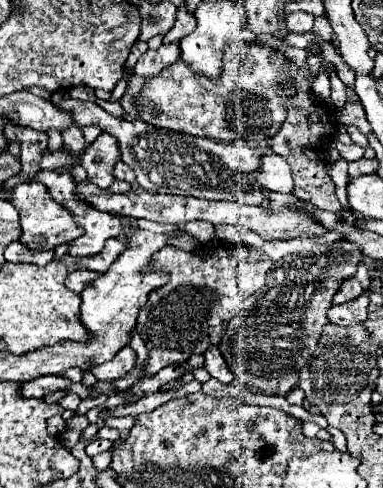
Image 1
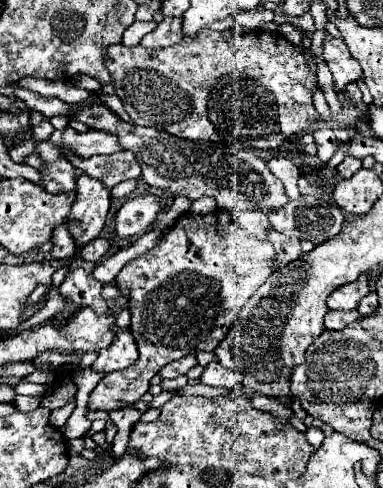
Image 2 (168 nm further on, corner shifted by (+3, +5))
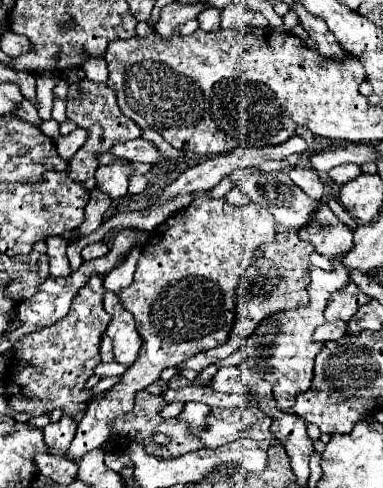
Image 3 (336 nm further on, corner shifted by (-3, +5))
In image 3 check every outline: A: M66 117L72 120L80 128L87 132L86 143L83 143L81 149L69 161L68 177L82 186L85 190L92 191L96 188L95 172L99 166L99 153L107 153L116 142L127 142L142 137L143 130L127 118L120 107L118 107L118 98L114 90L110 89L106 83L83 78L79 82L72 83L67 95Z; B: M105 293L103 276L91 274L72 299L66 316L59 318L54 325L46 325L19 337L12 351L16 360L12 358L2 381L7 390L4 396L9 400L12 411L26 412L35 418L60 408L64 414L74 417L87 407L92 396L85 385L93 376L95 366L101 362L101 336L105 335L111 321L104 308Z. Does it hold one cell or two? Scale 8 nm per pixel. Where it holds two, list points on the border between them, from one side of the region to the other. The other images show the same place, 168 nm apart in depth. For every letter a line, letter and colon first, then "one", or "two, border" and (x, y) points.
A: one
B: one

